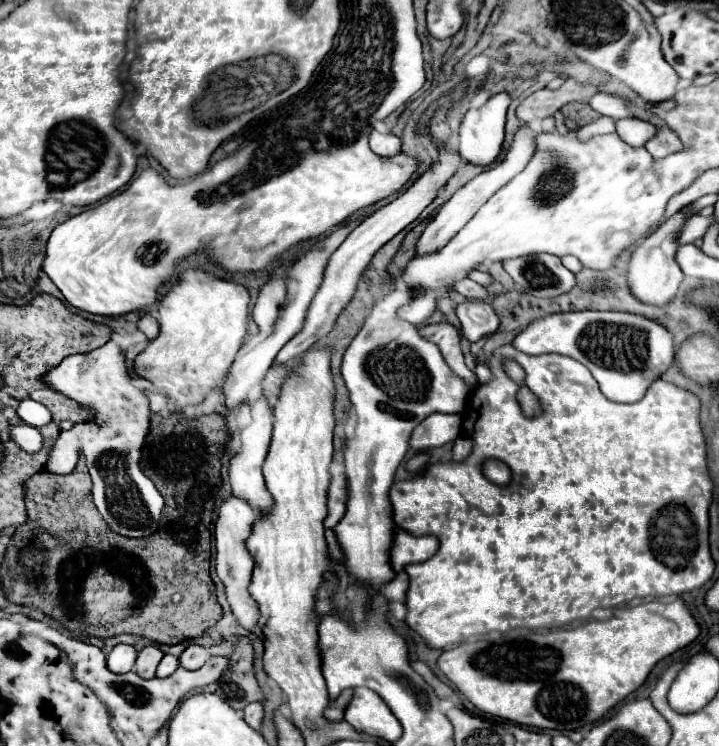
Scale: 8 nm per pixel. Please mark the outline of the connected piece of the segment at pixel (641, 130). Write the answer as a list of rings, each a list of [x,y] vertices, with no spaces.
[[[636,118],[618,120],[616,130],[618,130],[618,136],[632,148],[642,148],[648,140],[652,140],[658,134],[658,126]]]

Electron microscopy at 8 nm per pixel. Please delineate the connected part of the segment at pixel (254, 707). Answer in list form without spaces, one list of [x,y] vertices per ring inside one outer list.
[[[254,702],[248,708],[244,708],[244,716],[246,722],[254,728],[254,730],[262,730],[262,720],[264,720],[264,704],[262,702]]]

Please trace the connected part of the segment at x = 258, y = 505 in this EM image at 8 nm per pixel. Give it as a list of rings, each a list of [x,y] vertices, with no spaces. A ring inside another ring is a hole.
[[[266,398],[252,400],[250,406],[252,406],[252,422],[240,434],[242,450],[240,450],[240,454],[236,454],[230,460],[230,484],[232,484],[234,496],[246,500],[260,516],[266,516],[272,510],[272,506],[274,506],[274,498],[272,498],[272,494],[266,488],[266,482],[264,482],[264,476],[262,476],[262,462],[264,462],[266,454],[268,454],[274,416],[272,416],[272,410],[270,410]]]

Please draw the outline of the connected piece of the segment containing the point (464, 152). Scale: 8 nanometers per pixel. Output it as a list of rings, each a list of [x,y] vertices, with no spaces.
[[[500,92],[484,106],[468,110],[462,120],[458,140],[458,152],[464,160],[478,166],[488,166],[498,158],[504,142],[506,112],[510,102],[510,94]]]

